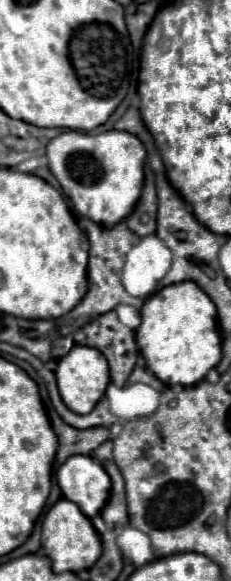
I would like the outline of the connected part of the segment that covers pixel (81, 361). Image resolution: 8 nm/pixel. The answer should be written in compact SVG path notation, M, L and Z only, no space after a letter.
M74 346L64 358L60 358L56 380L64 404L76 414L90 414L110 384L108 362L104 362L104 354L100 354L100 350L92 350L90 346Z

